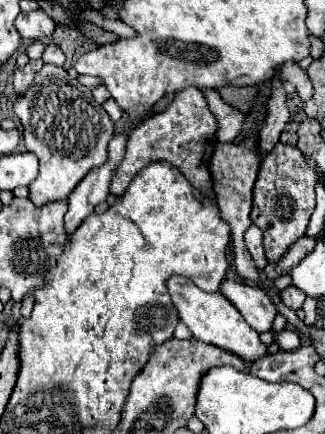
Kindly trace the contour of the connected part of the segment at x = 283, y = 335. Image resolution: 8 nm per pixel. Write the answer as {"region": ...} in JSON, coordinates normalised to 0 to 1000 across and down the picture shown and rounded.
{"region":[[[868,760],[868,765],[837,765],[843,788],[862,797],[862,806],[911,806],[923,793],[923,779],[898,760]]]}

